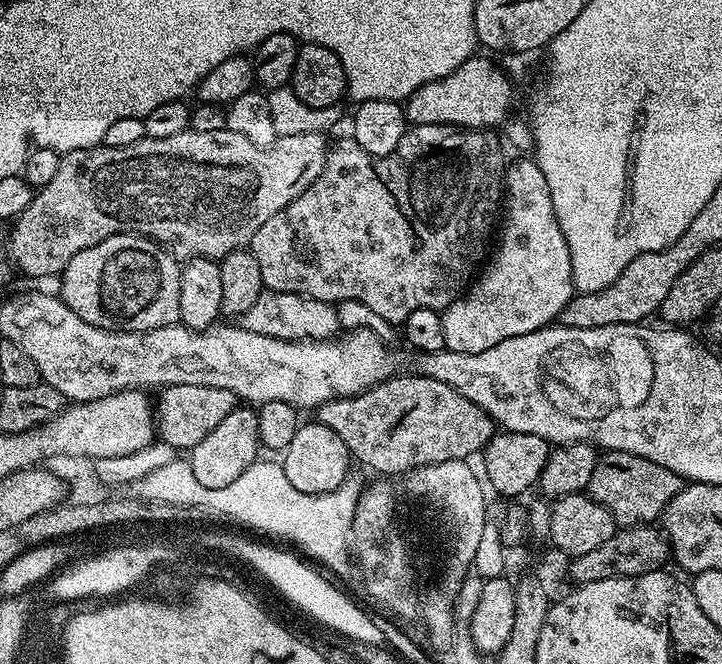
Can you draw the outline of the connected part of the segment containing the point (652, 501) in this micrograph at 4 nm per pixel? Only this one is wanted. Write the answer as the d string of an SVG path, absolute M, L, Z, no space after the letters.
M605 451L597 459L594 474L590 474L586 492L594 502L610 510L620 528L638 528L659 521L666 506L670 506L670 498L674 498L681 487L682 477L674 474L674 470L666 470L666 466L658 466L658 462L650 462L650 458Z

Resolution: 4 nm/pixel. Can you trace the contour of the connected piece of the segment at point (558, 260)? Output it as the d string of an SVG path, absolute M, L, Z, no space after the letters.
M535 159L516 160L513 164L511 161L505 167L502 227L498 232L498 240L499 236L500 245L497 246L496 253L494 248L490 259L483 265L482 271L473 279L464 295L440 312L444 346L452 352L482 354L482 350L490 350L490 346L498 346L498 342L506 338L514 338L518 334L530 334L539 328L549 327L553 322L559 321L564 313L564 307L572 301L574 289L570 250L558 226L558 218L554 214L554 202L550 202L550 186L546 186L546 178L543 177Z

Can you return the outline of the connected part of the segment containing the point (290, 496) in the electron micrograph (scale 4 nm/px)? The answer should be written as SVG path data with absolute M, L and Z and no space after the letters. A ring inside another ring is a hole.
M177 458L134 484L135 495L142 499L174 502L179 506L210 506L214 515L226 517L246 528L257 528L261 537L277 536L277 541L289 540L297 544L305 557L313 556L317 565L326 567L337 577L353 571L350 559L350 541L354 510L360 501L362 484L355 478L345 480L338 490L326 494L302 494L294 490L284 477L284 465L272 460L257 459L234 482L223 488L206 489L194 478L189 461ZM222 515L222 516L221 516ZM304 552L305 553L304 553Z

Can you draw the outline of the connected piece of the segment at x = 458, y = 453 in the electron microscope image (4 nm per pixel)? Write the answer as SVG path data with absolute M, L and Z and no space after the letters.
M411 375L391 376L356 396L340 396L337 400L326 402L314 412L319 424L330 426L330 430L334 430L334 434L338 434L342 442L346 442L348 455L355 463L357 460L358 463L373 468L376 474L384 478L399 477L427 464L468 460L475 452L477 455L484 449L494 435L494 421L481 408L474 406L470 398L458 394L453 388L437 380Z

